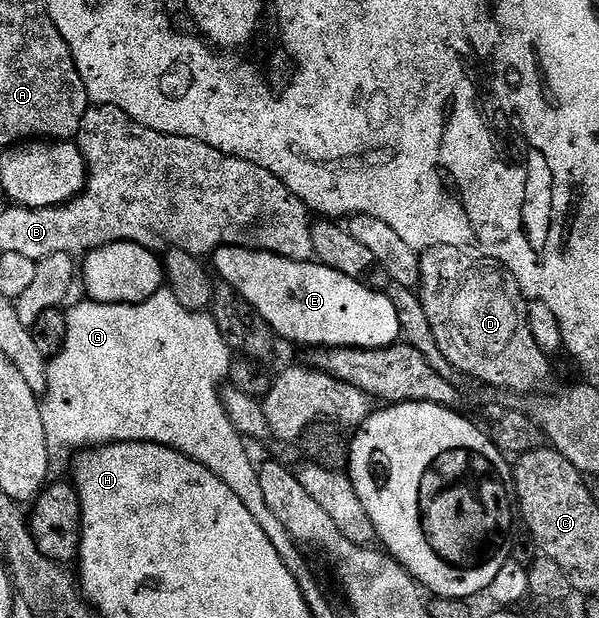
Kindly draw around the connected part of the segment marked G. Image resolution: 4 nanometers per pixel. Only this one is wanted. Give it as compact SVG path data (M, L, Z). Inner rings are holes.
M153 290L140 303L131 301L92 301L96 303L80 303L72 312L70 310L67 312L68 332L64 338L64 344L60 347L58 354L51 356L50 362L46 367L48 377L46 398L48 398L48 403L46 399L42 410L49 448L53 452L72 450L72 452L75 452L77 449L95 449L110 443L157 443L158 445L166 445L167 447L173 447L175 451L181 451L186 457L206 465L206 469L210 469L216 475L219 475L222 482L230 485L230 489L234 489L234 493L238 493L242 505L253 509L259 509L259 507L261 509L267 508L268 497L262 493L260 472L257 464L252 464L252 459L248 456L247 449L244 448L246 440L243 435L238 433L238 429L234 429L234 425L224 408L222 384L225 382L226 376L229 374L234 362L234 352L229 347L228 340L225 339L223 333L218 329L216 320L211 314L186 309L174 297L172 290L163 290L156 292Z

